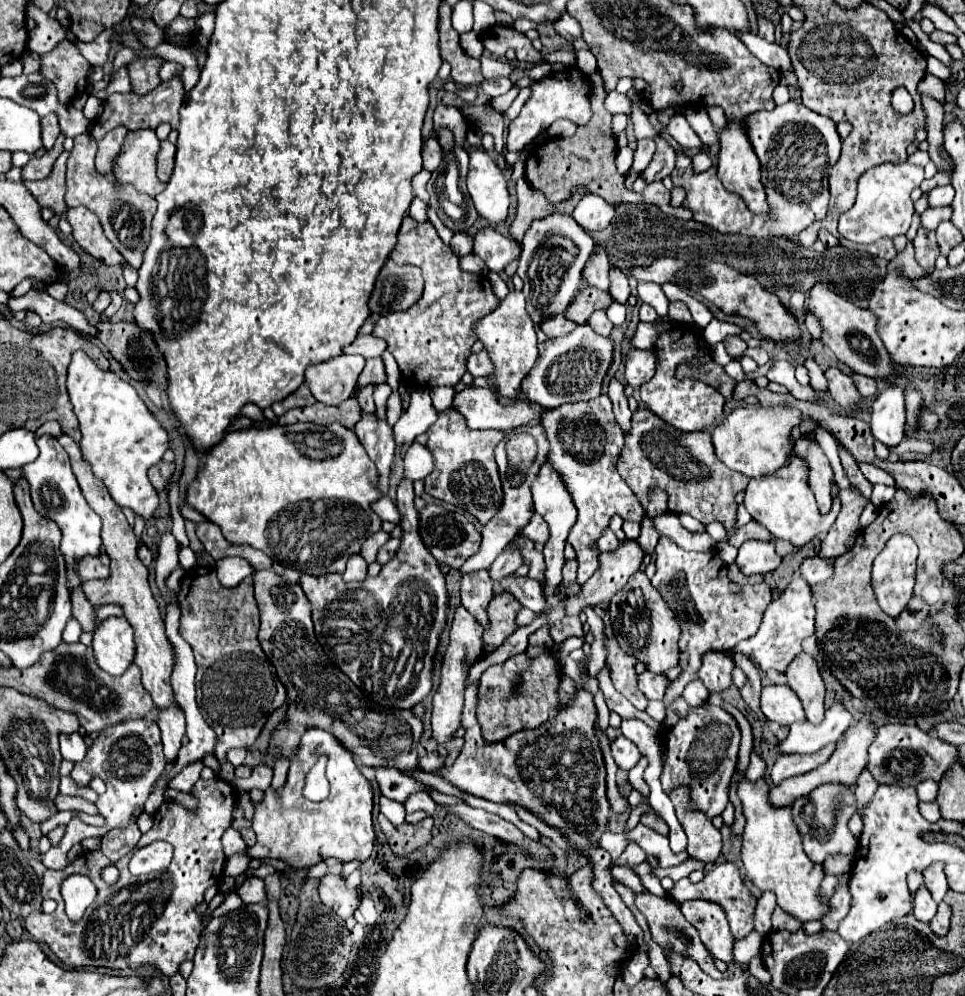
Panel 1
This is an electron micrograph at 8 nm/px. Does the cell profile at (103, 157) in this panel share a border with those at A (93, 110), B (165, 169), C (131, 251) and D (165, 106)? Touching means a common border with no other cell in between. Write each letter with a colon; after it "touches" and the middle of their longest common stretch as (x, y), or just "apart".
A: apart
B: apart
C: touches (94, 162)
D: touches (113, 129)

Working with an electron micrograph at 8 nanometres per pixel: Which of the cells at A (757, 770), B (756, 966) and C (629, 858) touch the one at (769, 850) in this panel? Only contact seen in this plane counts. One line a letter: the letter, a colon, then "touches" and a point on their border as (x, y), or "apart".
A: touches (751, 782)
B: apart
C: apart

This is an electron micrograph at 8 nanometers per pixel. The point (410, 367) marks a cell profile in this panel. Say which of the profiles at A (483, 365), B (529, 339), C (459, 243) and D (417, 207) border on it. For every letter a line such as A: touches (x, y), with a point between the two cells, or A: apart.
A: touches (465, 362)
B: touches (478, 319)
C: touches (453, 251)
D: touches (416, 219)

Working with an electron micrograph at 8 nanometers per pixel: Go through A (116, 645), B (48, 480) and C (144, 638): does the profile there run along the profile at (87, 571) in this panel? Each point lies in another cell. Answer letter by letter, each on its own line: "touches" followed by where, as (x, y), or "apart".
A: apart
B: touches (79, 560)
C: touches (108, 568)

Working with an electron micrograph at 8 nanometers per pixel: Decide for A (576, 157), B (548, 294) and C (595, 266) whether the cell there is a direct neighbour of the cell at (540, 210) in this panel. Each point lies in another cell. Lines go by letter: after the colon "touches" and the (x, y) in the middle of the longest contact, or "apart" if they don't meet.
A: touches (545, 194)
B: touches (541, 219)
C: apart

